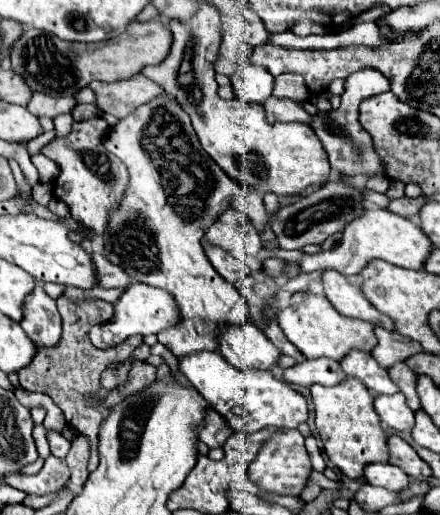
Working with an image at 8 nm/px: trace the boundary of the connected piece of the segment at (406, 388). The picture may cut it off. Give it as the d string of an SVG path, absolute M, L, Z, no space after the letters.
M396 362L392 368L388 368L388 376L400 388L400 392L406 396L408 406L412 410L418 410L420 400L418 400L418 394L416 394L416 374L404 362Z

